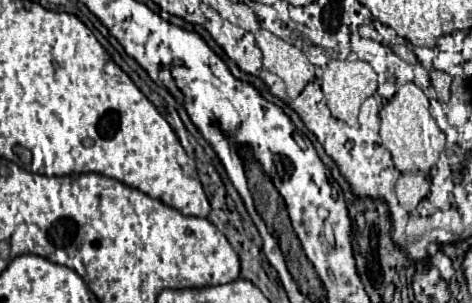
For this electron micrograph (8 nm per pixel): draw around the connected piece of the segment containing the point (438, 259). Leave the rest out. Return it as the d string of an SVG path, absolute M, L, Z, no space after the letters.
M441 251L431 257L430 263L438 268L440 277L444 277L444 279L450 279L454 275L455 270L451 259Z

